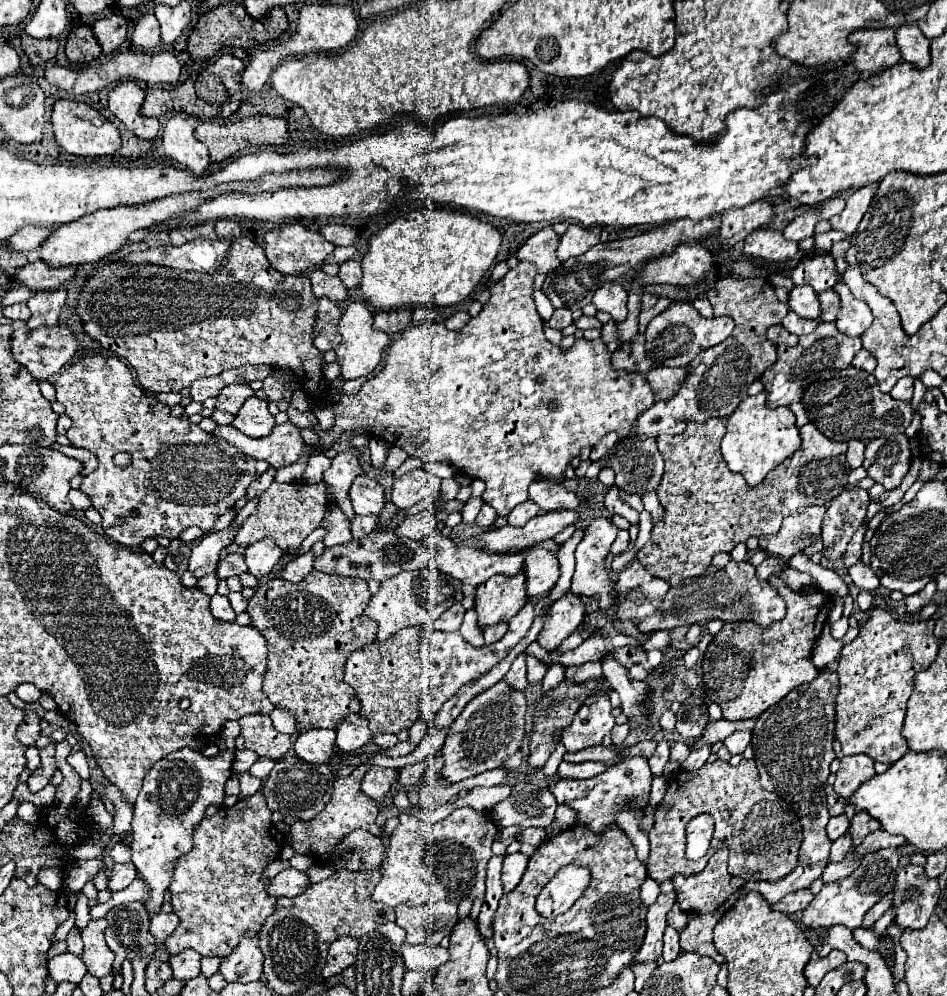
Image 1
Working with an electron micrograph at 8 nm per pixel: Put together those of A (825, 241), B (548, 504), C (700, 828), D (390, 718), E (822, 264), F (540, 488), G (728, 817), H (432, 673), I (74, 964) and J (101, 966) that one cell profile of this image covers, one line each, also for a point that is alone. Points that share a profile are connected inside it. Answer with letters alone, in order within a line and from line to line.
A
B F
C
D
E
G
H
I
J

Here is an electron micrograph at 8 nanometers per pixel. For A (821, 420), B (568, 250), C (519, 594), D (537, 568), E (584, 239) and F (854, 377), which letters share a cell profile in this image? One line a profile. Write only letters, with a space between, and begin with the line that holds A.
A F
B E
C
D

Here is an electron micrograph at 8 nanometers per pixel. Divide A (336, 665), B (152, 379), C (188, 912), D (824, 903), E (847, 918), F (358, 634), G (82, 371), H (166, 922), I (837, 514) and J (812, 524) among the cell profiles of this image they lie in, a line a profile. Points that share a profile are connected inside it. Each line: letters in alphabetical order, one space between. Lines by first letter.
A F
B
C
D E
G
H
I
J

